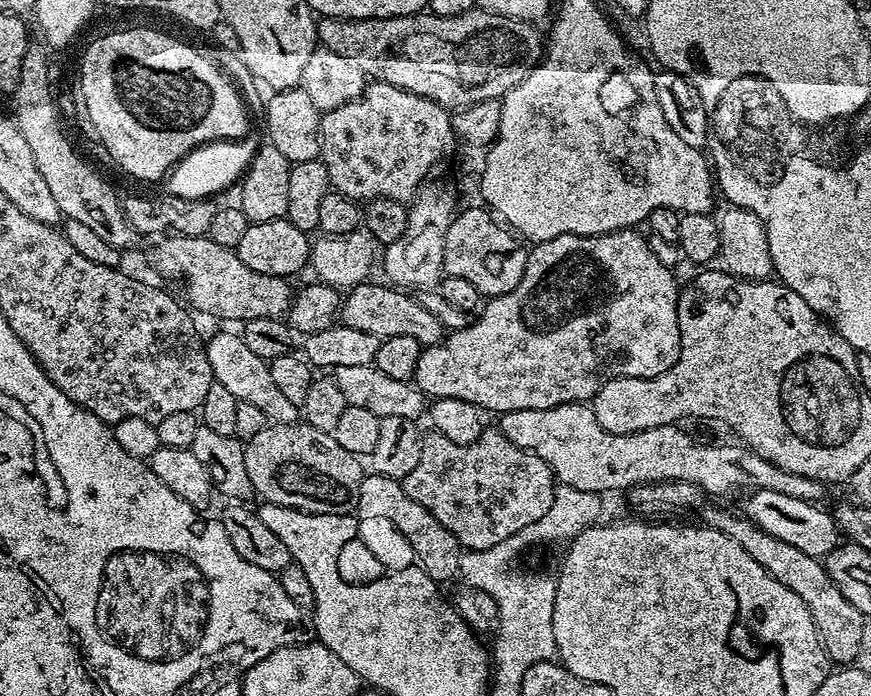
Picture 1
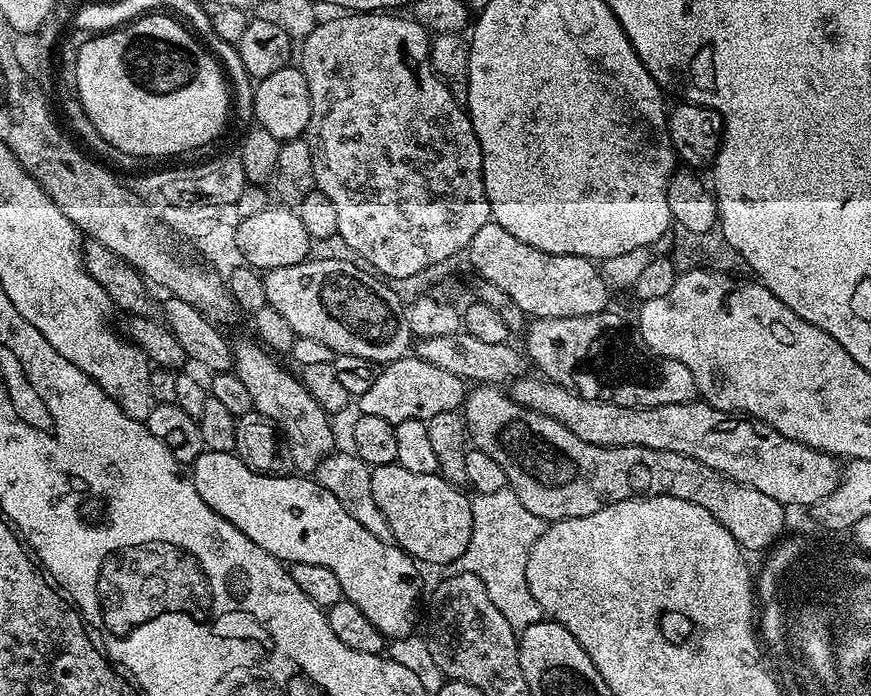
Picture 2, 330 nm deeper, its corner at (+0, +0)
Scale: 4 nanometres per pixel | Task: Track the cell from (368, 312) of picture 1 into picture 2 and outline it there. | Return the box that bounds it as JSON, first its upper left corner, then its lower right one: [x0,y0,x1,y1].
[510,374,842,506]

